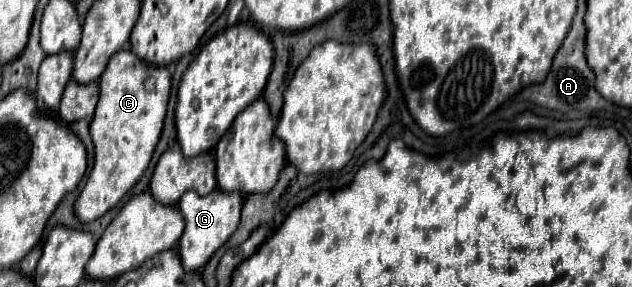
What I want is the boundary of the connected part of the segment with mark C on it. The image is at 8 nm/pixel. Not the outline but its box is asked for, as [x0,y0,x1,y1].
[74,49,170,223]

